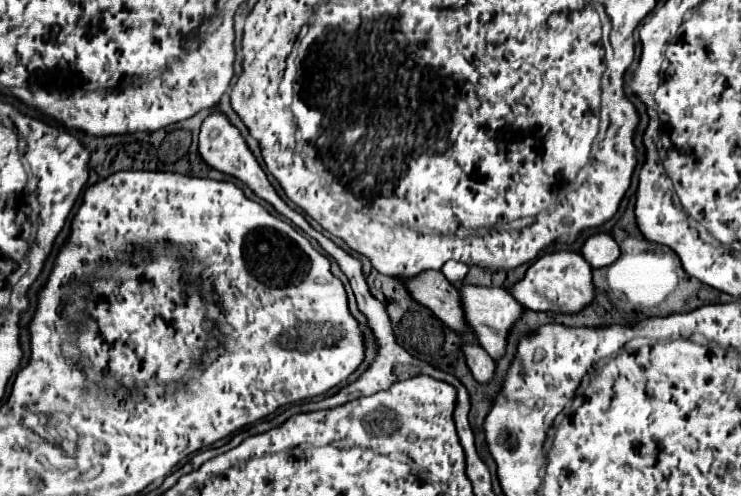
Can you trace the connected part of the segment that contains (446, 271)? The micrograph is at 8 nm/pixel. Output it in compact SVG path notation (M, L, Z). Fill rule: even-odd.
M447 261L445 265L443 265L443 275L451 281L451 283L461 283L463 281L463 277L467 275L467 271L469 271L469 267L465 265L465 263L459 263L459 261Z

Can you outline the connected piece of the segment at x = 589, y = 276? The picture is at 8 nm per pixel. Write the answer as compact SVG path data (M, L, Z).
M557 251L541 255L525 273L525 277L511 289L511 293L531 311L551 311L551 313L579 313L583 307L593 303L593 267L583 259L583 255L573 251Z

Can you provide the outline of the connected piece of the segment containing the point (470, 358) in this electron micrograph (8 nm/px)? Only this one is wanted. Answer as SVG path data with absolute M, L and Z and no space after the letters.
M465 345L465 357L467 365L475 377L475 381L487 385L495 377L495 361L483 351L479 345Z

